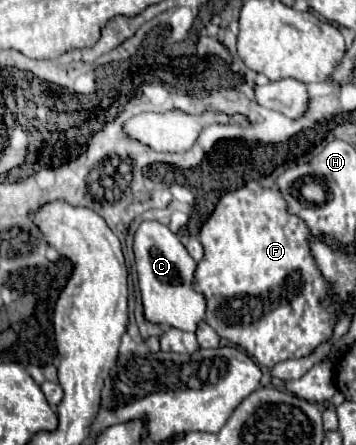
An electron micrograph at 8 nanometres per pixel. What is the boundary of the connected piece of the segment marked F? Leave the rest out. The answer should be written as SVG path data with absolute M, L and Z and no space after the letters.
M243 186L223 194L217 208L203 224L199 236L205 254L201 262L197 262L193 288L205 296L205 322L221 338L245 350L257 364L267 368L273 368L283 360L309 356L321 342L331 338L333 326L337 324L339 304L331 304L329 308L319 306L319 300L327 298L331 288L313 262L305 222L287 212L287 204L279 190L253 190Z

